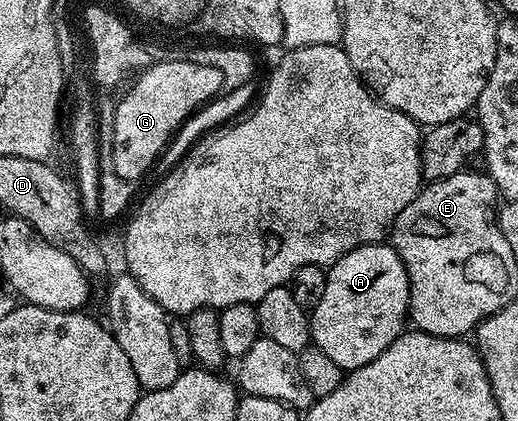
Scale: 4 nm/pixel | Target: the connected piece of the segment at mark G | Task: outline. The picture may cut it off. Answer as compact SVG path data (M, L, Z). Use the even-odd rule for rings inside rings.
M178 58L165 60L162 64L150 63L132 84L133 89L116 101L113 110L111 162L115 162L115 174L119 174L119 178L137 182L152 166L153 159L166 151L181 125L222 91L223 75L212 66L196 65Z

